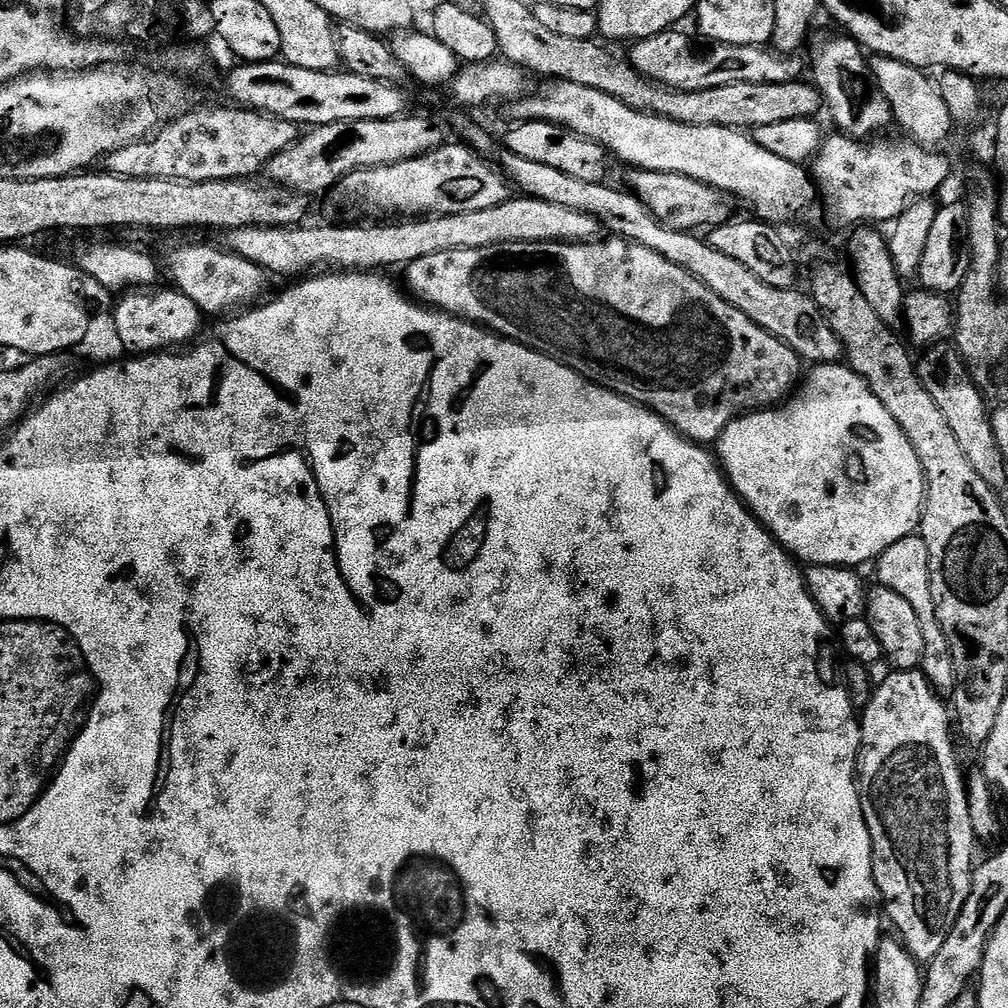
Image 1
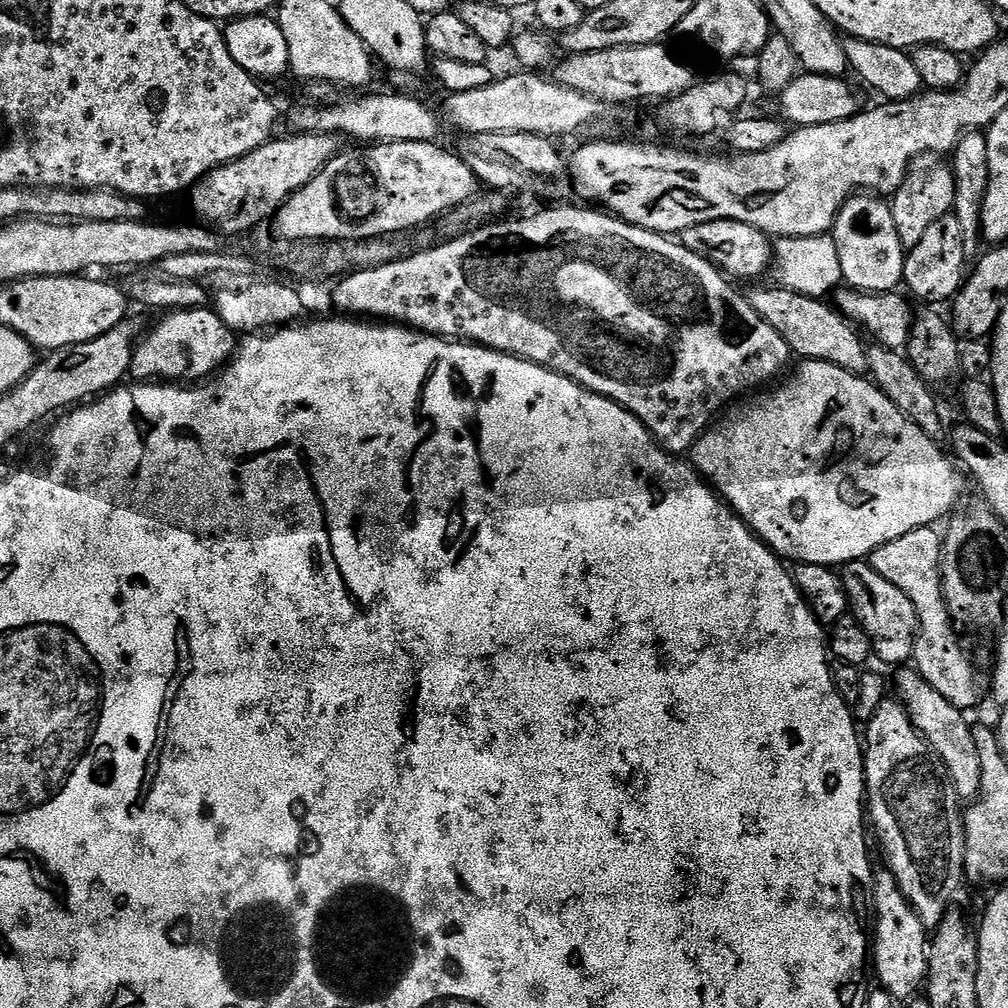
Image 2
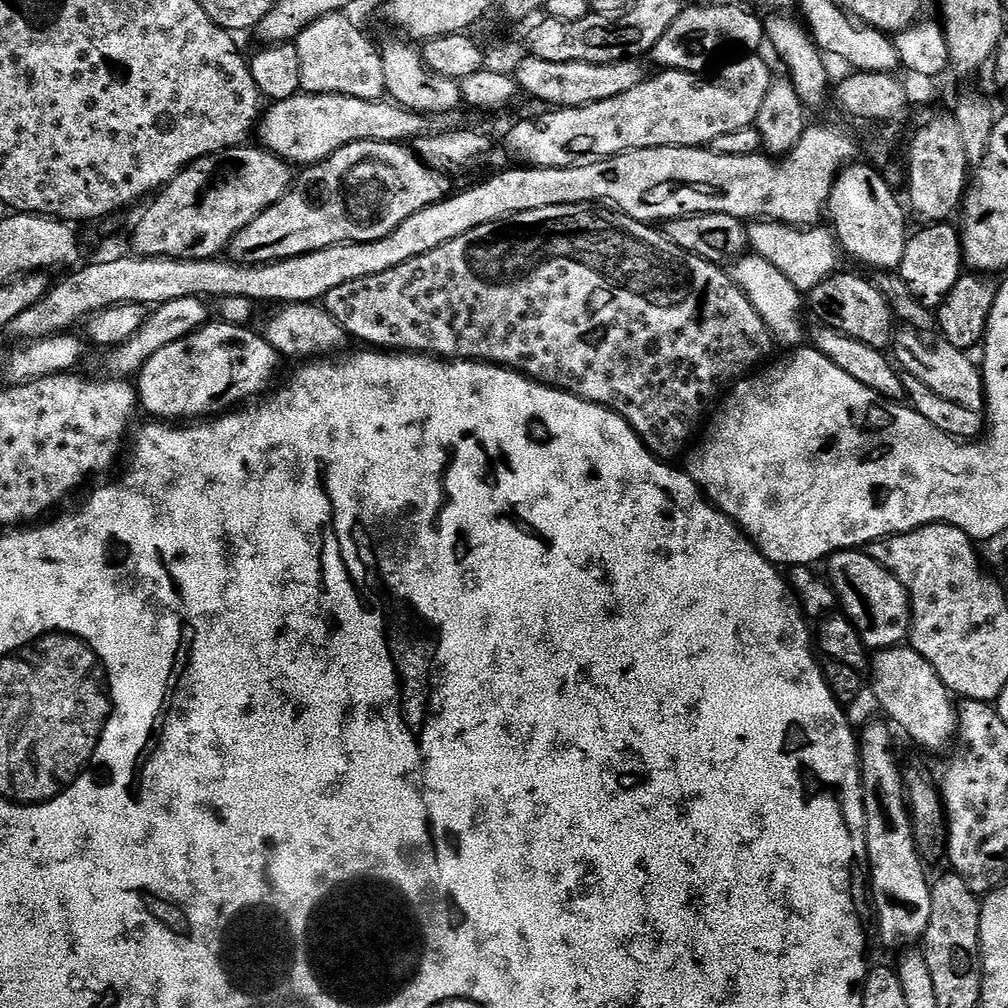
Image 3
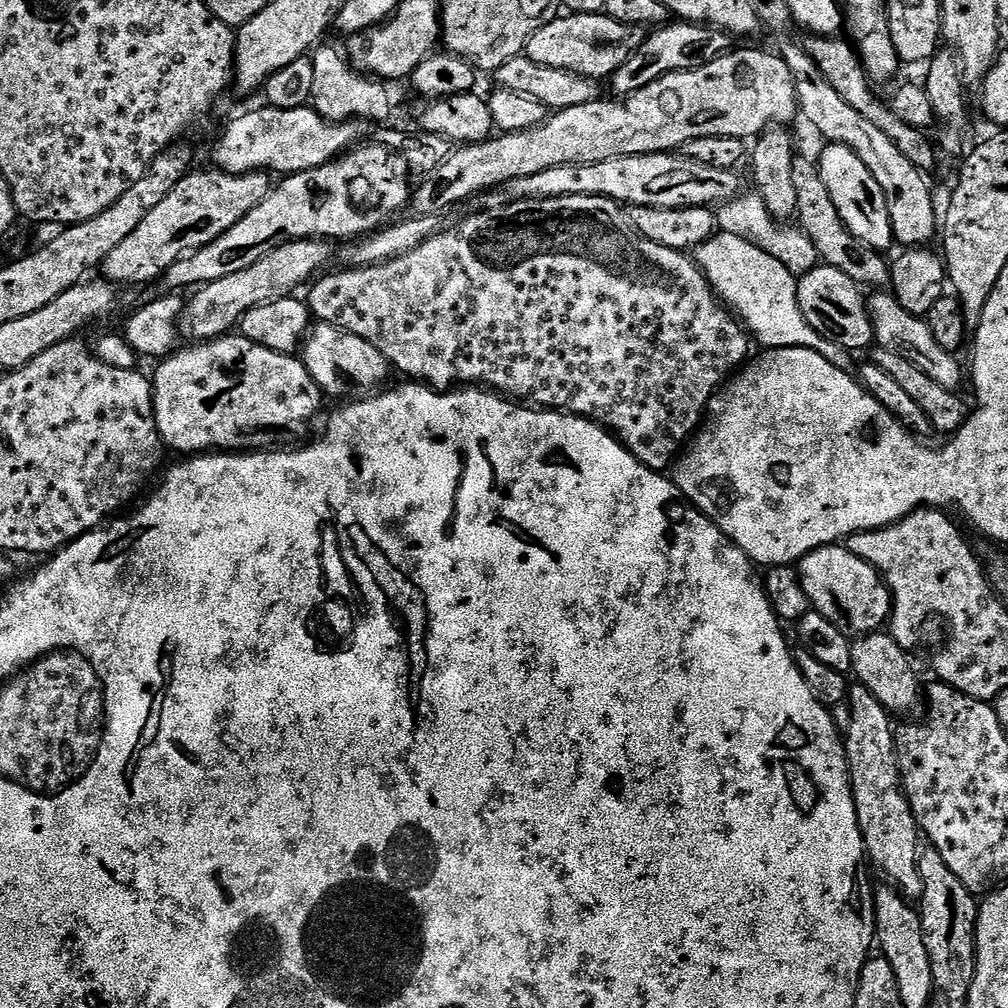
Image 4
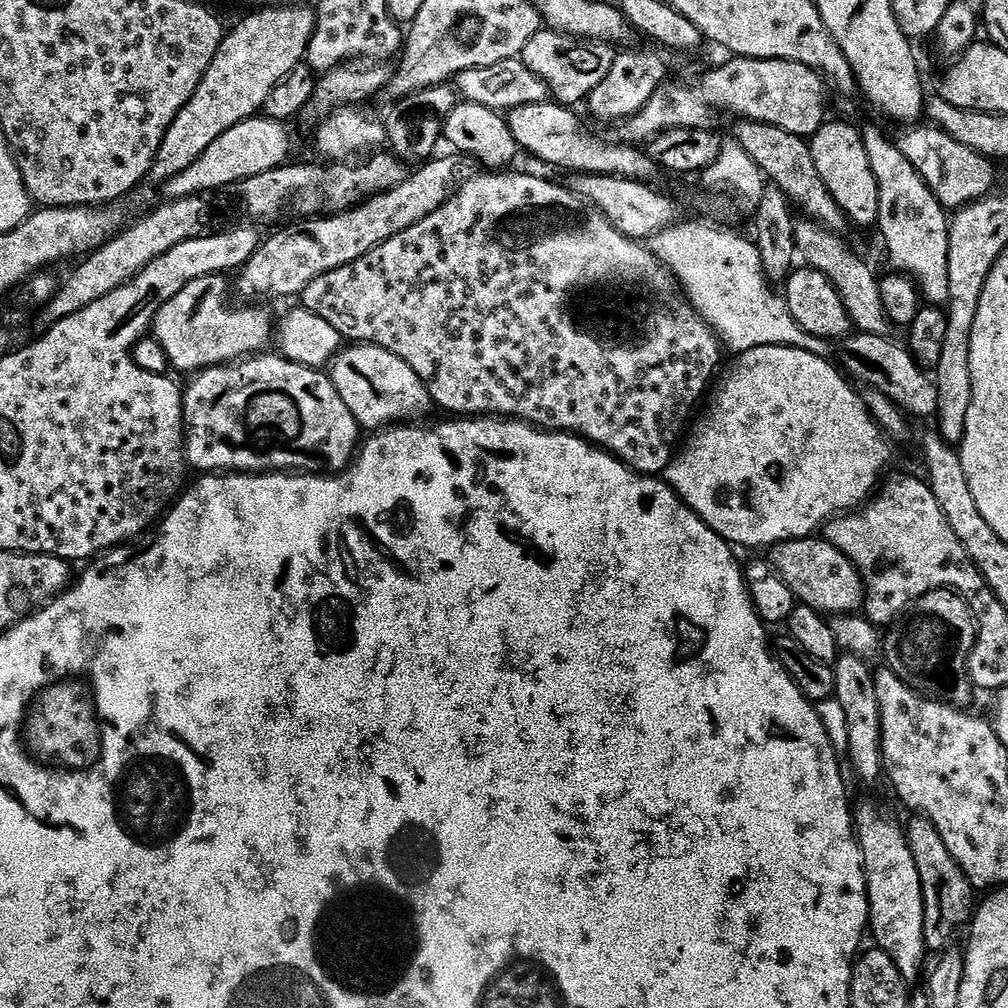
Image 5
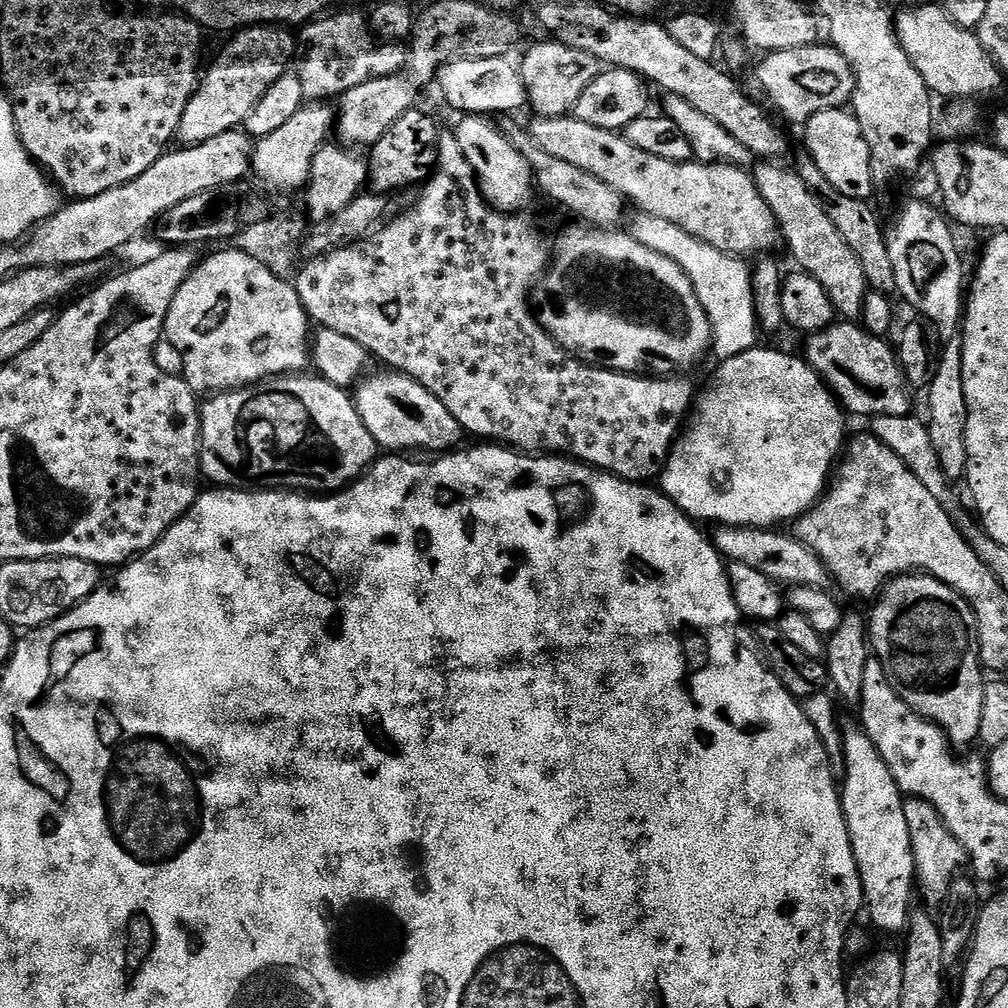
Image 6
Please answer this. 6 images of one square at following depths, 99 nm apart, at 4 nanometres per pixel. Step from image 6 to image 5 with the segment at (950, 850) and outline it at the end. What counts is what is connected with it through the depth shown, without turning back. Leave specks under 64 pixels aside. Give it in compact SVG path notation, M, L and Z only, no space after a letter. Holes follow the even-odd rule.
M912 818L906 824L910 854L914 854L914 866L918 866L918 878L922 882L924 899L924 946L929 953L944 954L953 947L952 943L969 927L974 915L974 889L966 874L954 862L942 834L928 820Z

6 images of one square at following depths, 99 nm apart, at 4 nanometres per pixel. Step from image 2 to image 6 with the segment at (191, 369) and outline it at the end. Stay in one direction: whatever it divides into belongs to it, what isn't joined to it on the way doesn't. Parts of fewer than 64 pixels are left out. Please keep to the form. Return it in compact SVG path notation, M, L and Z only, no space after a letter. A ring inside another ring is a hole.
M285 374L283 376L273 376L266 380L261 380L259 384L249 384L247 388L241 388L239 390L233 390L231 392L218 392L211 398L203 401L200 410L200 471L205 481L211 482L213 485L221 488L243 488L245 490L299 490L304 494L331 494L333 492L341 492L343 488L347 488L348 485L353 484L355 480L359 480L369 468L372 467L374 461L378 456L378 449L374 438L370 438L370 430L366 430L366 426L362 422L362 418L358 418L358 410L356 409L355 399L345 389L334 386L330 382L326 382L319 376L319 374Z

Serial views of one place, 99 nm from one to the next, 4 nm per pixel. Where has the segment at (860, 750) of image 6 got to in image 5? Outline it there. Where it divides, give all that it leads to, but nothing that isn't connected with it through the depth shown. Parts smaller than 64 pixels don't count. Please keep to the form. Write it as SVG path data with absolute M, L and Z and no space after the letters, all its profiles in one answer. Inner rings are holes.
M872 804L857 807L854 812L854 827L860 841L860 853L864 859L864 873L868 883L868 927L875 947L894 959L899 973L905 981L914 984L923 975L924 958L928 956L924 946L924 899L922 898L922 882L918 878L918 866L914 866L914 854L910 854L908 834L892 820L884 820L884 816Z

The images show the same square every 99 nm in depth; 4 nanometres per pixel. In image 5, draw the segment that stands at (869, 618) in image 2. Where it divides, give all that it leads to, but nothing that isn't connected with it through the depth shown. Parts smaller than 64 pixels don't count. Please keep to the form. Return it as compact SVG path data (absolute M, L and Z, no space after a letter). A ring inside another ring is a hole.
M819 535L801 540L787 540L771 549L770 559L774 570L794 590L799 603L824 613L825 617L851 616L863 609L865 602L864 577L860 571L829 540Z

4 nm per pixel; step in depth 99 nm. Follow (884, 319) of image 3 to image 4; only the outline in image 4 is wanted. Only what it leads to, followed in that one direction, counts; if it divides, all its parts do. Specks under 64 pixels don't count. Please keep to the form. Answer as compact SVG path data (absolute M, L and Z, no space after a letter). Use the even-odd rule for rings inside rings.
M820 262L797 279L796 293L802 318L806 318L806 322L818 330L818 334L832 341L837 349L860 352L863 348L873 347L872 319L868 313L866 292L854 282L854 278L846 278L842 270L834 270L828 264Z

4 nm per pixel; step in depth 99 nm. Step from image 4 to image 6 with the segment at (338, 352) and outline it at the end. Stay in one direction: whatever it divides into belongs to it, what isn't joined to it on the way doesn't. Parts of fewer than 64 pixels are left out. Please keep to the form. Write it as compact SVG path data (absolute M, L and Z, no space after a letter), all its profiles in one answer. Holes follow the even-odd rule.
M380 371L384 372L361 379L354 388L358 418L362 418L366 430L370 430L370 438L374 438L377 449L388 454L400 454L408 450L404 448L417 448L420 454L443 454L461 447L460 439L466 436L464 427L458 418L454 418L454 414L450 414L450 410L446 410L446 406L442 406L442 402L438 402L438 398L434 398L434 394L430 394L427 383L410 378L402 372Z

